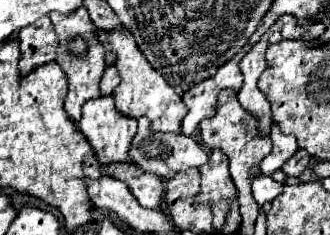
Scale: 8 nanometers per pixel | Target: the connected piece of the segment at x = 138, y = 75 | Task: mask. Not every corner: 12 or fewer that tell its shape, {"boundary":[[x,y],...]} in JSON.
{"boundary":[[108,33],[124,117],[180,133],[182,97],[152,69],[130,33]]}

